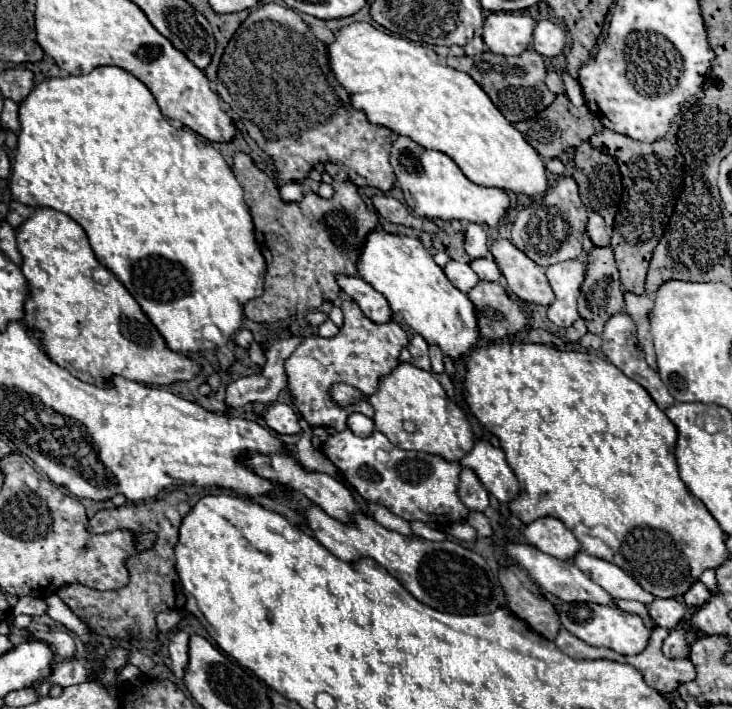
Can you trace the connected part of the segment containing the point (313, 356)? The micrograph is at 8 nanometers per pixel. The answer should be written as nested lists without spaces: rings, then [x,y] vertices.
[[[344,300],[342,302],[342,312],[344,312],[344,324],[340,332],[332,338],[322,338],[322,336],[308,336],[286,360],[284,370],[288,376],[288,390],[296,398],[294,406],[296,410],[306,418],[310,426],[332,426],[338,432],[346,428],[346,420],[350,414],[360,412],[368,418],[374,416],[374,408],[368,402],[352,404],[348,408],[340,408],[332,402],[328,388],[336,382],[346,382],[352,384],[354,388],[362,390],[364,394],[374,394],[378,390],[380,378],[390,374],[398,366],[398,356],[400,350],[406,348],[408,338],[406,332],[396,324],[394,320],[386,324],[374,324],[368,320],[362,310],[356,306],[354,300]]]

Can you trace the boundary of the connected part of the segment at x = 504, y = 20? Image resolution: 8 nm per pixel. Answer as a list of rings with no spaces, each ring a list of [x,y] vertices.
[[[492,12],[484,22],[484,44],[500,56],[518,56],[532,44],[534,20],[524,12]]]

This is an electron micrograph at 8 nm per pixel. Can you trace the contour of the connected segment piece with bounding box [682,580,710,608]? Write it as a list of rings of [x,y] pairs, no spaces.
[[[696,580],[692,586],[690,586],[690,590],[682,596],[684,598],[684,602],[688,604],[688,606],[692,606],[692,608],[696,608],[696,606],[700,606],[700,604],[704,604],[706,602],[706,598],[708,598],[708,588],[700,582],[700,580]]]

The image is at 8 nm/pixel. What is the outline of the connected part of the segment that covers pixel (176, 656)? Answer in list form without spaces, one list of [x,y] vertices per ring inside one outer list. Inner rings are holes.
[[[183,630],[173,633],[168,645],[169,658],[171,660],[170,668],[172,672],[182,678],[184,668],[188,664],[188,634]]]

